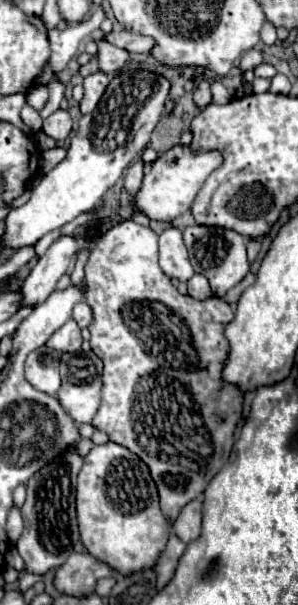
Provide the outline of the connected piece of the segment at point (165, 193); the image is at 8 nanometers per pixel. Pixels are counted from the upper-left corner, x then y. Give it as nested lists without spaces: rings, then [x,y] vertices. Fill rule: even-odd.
[[[175,145],[173,149],[161,153],[153,161],[151,169],[145,173],[141,189],[131,199],[133,213],[143,213],[151,221],[171,223],[173,219],[177,219],[179,215],[183,215],[185,211],[189,211],[189,207],[191,207],[195,195],[199,193],[201,185],[205,183],[207,175],[213,169],[217,169],[221,163],[223,163],[223,157],[221,157],[219,151],[195,153],[195,151],[191,151],[191,147]]]

